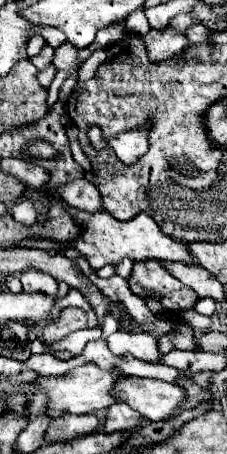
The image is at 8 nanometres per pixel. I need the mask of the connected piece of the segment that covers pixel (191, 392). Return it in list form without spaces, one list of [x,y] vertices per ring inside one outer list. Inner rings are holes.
[[[189,378],[179,380],[179,386],[183,386],[183,388],[187,390],[187,400],[185,400],[185,404],[183,404],[183,410],[185,410],[185,408],[195,408],[199,402],[211,398],[211,390],[209,390],[209,388],[201,388],[201,386],[193,384]]]

